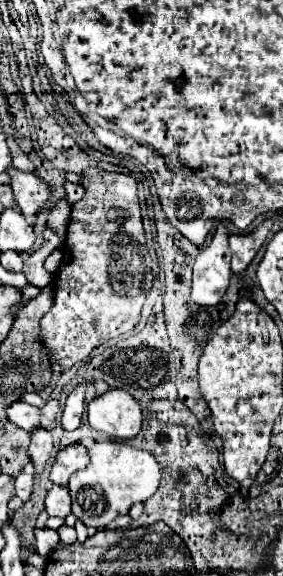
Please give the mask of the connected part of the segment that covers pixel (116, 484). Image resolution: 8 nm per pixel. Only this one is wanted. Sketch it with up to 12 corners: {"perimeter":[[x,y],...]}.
{"perimeter":[[113,440],[69,480],[73,514],[105,528],[159,488],[161,464]]}

